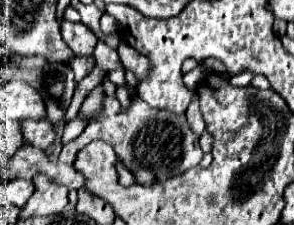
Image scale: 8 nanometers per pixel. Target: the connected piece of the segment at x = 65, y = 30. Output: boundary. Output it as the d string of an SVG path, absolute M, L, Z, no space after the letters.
M61 22L61 36L75 54L89 56L97 44L97 36L81 22Z

